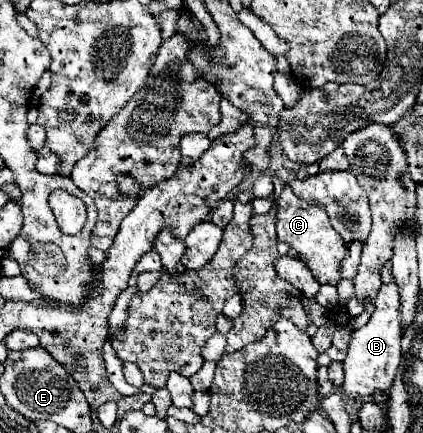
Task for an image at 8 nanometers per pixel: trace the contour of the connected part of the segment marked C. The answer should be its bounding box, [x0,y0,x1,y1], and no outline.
[276,185,346,285]

